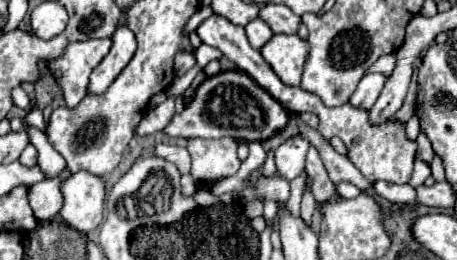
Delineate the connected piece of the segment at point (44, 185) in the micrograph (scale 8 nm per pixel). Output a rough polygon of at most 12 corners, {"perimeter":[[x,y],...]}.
{"perimeter":[[64,168],[58,176],[30,186],[30,206],[38,220],[60,212],[60,186],[70,178]]}

